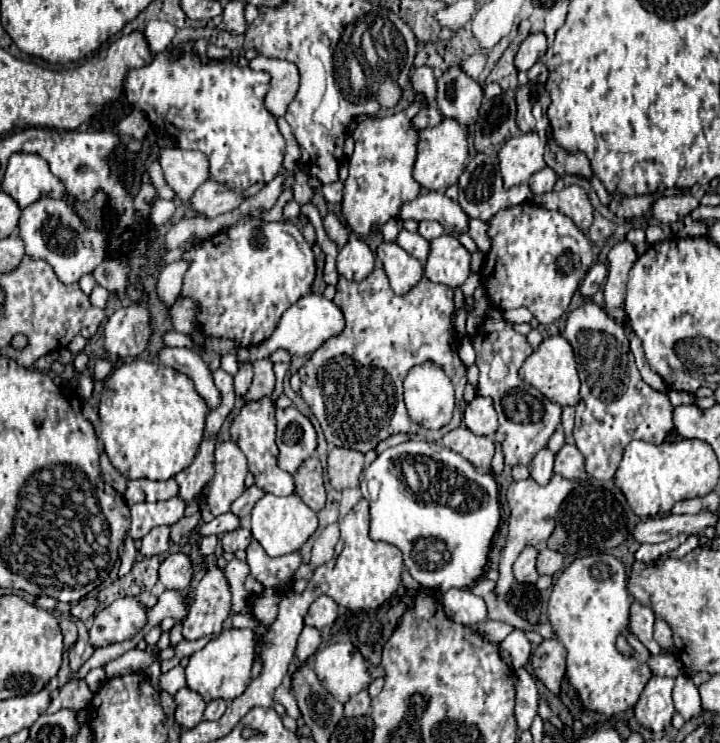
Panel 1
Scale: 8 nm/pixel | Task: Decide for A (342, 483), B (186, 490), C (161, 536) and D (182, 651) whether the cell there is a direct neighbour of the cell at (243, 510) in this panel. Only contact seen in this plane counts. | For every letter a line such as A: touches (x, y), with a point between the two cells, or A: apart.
A: apart
B: apart
C: apart
D: apart

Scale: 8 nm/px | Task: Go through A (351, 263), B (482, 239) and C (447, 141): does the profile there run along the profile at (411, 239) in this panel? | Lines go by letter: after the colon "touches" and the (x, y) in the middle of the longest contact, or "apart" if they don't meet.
A: apart
B: apart
C: apart

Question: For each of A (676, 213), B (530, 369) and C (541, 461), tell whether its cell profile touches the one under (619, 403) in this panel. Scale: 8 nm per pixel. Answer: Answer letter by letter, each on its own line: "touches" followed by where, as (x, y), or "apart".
A: apart
B: touches (576, 367)
C: apart

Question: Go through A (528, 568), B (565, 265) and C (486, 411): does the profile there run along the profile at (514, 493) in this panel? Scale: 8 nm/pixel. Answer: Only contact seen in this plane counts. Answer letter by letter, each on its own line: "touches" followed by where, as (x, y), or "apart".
A: touches (517, 556)
B: apart
C: apart

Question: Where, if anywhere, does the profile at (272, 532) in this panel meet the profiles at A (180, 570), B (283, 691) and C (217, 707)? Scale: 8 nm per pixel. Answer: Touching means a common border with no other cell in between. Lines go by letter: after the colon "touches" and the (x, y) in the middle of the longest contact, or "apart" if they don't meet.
A: apart
B: apart
C: apart

